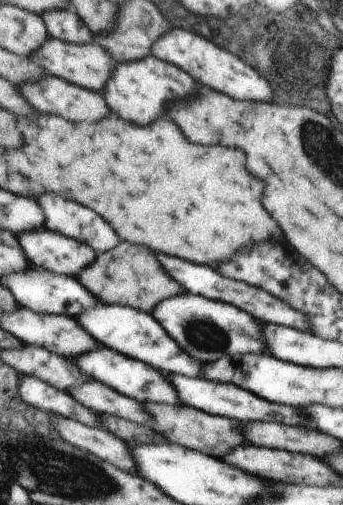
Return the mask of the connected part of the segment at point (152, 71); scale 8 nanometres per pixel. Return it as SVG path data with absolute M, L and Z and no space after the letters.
M151 54L136 62L117 63L115 73L101 94L112 112L146 126L158 118L164 108L171 108L172 102L190 100L194 94L194 82L196 80L187 71Z

